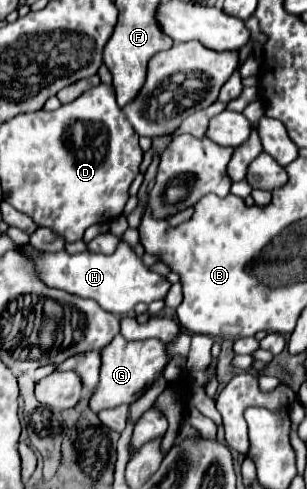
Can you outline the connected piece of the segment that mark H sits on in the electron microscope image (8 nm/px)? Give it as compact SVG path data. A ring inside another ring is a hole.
M125 240L119 242L113 254L93 254L85 250L85 252L71 256L65 250L55 252L55 254L47 252L47 254L41 254L39 260L35 260L35 266L39 270L41 280L47 286L77 294L81 298L91 298L103 310L115 316L131 312L139 302L151 304L155 300L163 300L171 288L169 280L153 272L149 266L145 266L143 260L135 254L133 246L127 244Z

